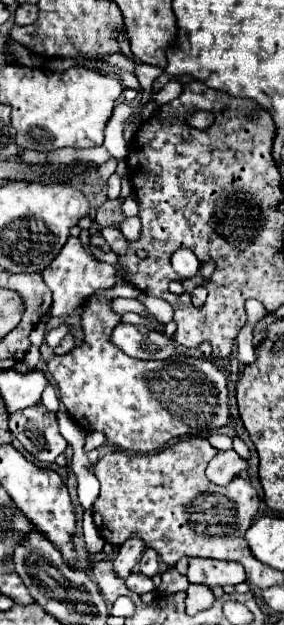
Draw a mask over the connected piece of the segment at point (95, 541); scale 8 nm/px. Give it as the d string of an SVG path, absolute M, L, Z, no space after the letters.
M84 511L84 521L82 521L82 529L84 529L84 541L88 551L92 553L100 553L102 551L102 539L100 533L96 531L96 525L92 521L92 511Z

